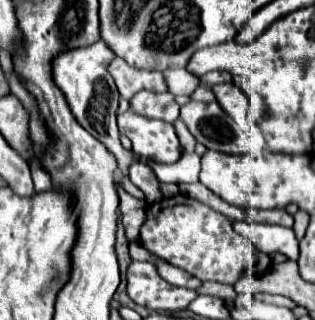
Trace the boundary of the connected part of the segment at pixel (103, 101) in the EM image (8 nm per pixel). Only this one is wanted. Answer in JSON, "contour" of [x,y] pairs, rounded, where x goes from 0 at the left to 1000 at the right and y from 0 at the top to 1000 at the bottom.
{"contour":[[[311,128],[298,141],[260,147],[260,153],[229,153],[229,159],[203,159],[171,184],[171,253],[178,266],[197,278],[229,359],[241,366],[241,378],[311,441],[324,441],[368,491],[375,503],[375,528],[406,547],[406,516],[425,509],[425,478],[400,472],[381,453],[381,409],[368,391],[368,347],[375,347],[375,278],[362,247],[349,241],[349,228],[337,222],[343,197],[362,184],[362,159],[330,134]]]}

